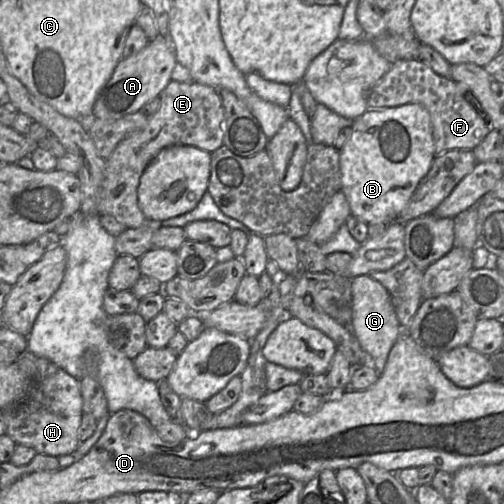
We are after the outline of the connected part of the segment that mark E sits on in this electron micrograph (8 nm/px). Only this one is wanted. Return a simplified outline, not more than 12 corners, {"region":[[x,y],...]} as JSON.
{"region":[[172,80],[147,125],[106,159],[98,211],[127,228],[140,177],[172,144],[223,145],[219,90]]}

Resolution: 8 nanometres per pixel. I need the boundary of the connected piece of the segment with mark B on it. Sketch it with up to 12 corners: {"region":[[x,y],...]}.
{"region":[[421,104],[369,108],[339,152],[367,224],[396,221],[436,157]]}

